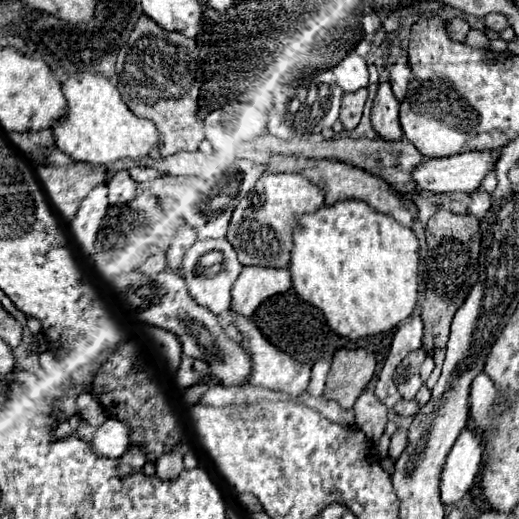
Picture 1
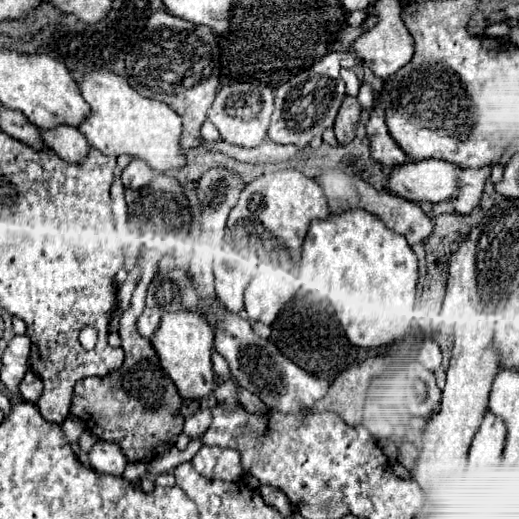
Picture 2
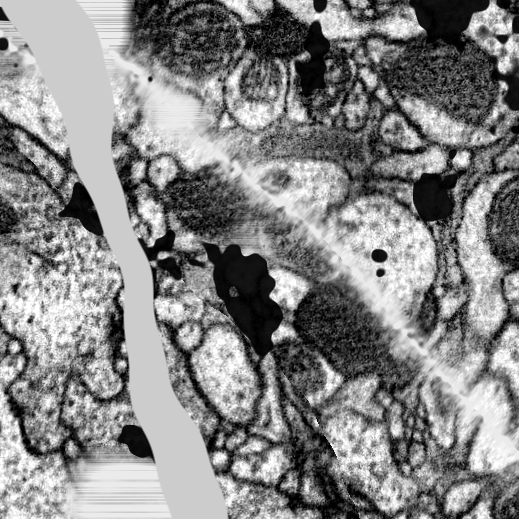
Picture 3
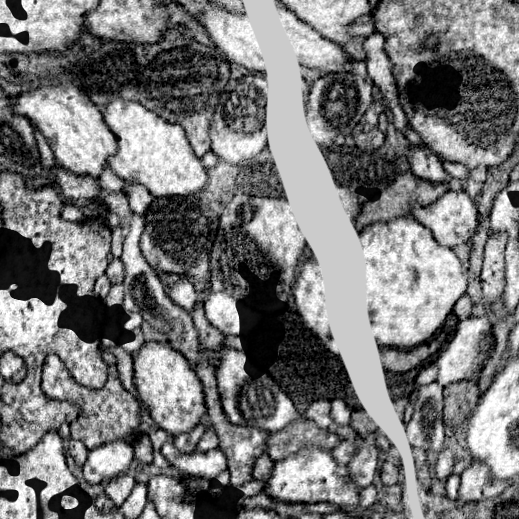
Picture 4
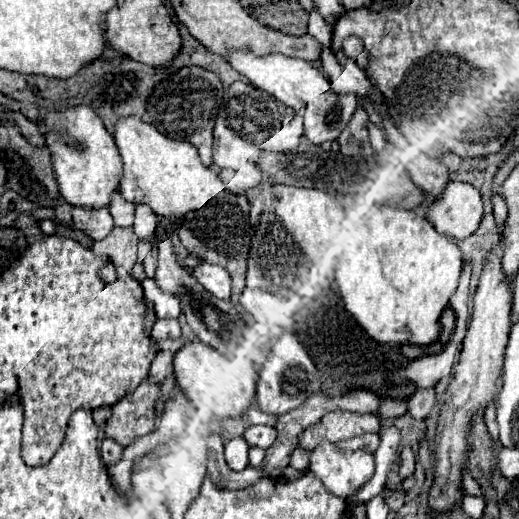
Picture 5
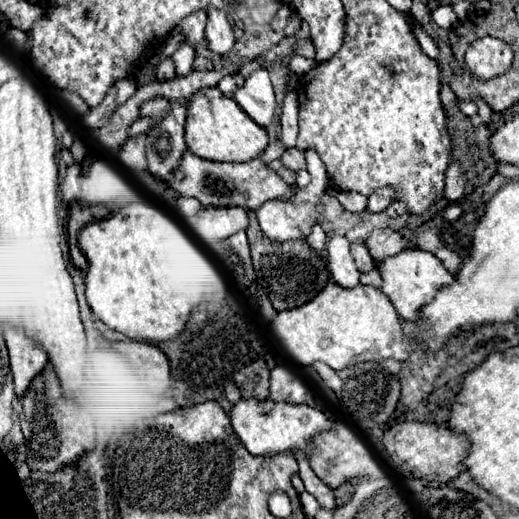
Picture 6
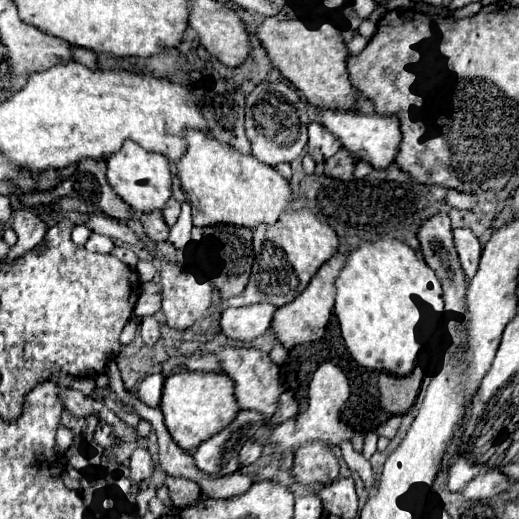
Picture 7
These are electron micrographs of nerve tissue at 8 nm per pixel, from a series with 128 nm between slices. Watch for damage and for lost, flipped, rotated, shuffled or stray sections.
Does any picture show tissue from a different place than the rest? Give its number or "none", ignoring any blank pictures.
none

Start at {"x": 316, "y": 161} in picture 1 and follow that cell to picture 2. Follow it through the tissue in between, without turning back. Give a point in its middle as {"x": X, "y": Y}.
{"x": 344, "y": 193}

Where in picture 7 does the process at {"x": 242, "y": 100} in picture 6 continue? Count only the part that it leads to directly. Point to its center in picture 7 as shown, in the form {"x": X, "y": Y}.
{"x": 149, "y": 392}

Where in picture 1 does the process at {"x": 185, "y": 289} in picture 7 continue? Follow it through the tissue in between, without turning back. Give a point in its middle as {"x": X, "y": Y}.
{"x": 212, "y": 264}

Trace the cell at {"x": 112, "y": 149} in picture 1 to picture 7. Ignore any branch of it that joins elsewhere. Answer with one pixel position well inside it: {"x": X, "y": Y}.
{"x": 220, "y": 186}

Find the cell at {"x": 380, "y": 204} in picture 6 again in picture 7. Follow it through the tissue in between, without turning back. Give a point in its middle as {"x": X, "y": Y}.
{"x": 98, "y": 244}

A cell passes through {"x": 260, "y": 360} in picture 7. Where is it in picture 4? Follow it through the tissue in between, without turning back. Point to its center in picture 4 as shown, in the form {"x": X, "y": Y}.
{"x": 143, "y": 291}

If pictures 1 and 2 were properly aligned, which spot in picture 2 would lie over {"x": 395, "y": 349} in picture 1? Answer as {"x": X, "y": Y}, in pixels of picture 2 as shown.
{"x": 399, "y": 349}

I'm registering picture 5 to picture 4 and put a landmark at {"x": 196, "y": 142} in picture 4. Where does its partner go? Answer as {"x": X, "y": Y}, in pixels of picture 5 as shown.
{"x": 195, "y": 153}

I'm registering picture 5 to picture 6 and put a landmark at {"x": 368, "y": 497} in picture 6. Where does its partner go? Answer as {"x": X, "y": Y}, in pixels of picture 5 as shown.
{"x": 275, "y": 10}

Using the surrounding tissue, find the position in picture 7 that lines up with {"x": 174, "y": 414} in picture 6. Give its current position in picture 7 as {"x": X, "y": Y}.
{"x": 436, "y": 178}

